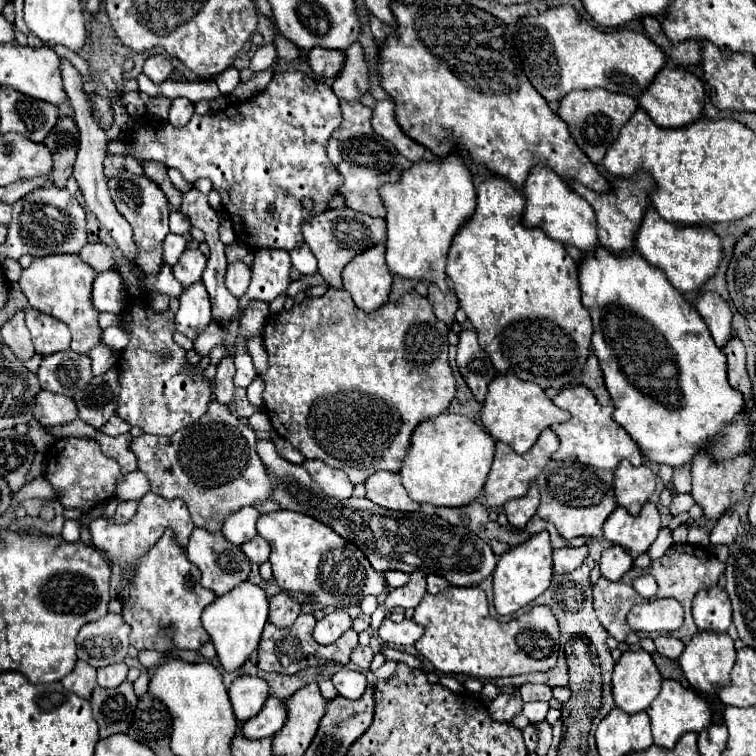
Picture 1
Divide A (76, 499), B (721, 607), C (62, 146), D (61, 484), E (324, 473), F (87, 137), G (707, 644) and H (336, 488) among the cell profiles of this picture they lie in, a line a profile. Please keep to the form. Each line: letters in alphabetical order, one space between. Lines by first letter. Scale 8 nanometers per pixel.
A D
B
C
E H
F
G

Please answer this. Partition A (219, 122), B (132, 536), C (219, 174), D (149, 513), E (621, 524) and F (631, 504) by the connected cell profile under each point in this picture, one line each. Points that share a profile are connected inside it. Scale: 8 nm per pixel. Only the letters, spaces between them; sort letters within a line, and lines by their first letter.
A C
B D
E
F

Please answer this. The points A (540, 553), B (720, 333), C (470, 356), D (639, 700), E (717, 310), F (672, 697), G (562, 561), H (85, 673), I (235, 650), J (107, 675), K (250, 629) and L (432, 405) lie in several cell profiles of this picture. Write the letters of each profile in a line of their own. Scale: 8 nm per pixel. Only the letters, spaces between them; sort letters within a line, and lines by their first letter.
A
B E
C
D
F
G
H
I K
J
L

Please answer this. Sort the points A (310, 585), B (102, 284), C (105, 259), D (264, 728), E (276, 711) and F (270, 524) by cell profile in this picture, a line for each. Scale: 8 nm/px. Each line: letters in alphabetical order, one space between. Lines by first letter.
A F
B
C
D E

